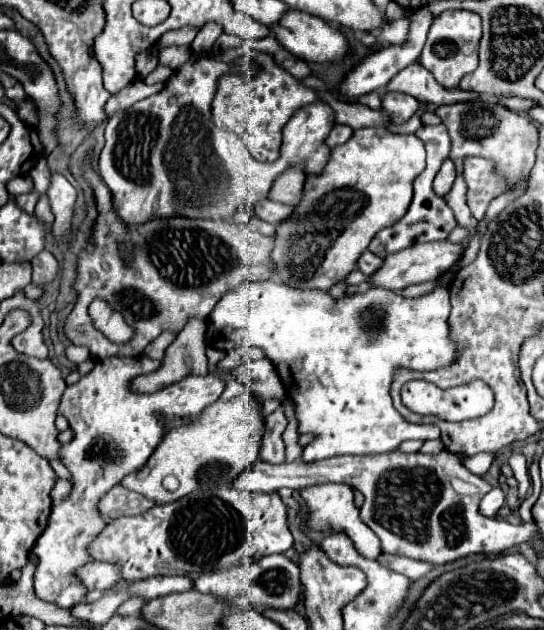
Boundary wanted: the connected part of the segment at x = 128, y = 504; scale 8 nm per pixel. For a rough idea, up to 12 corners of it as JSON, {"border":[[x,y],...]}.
{"border":[[117,484],[99,502],[105,518],[143,514],[155,506]]}

